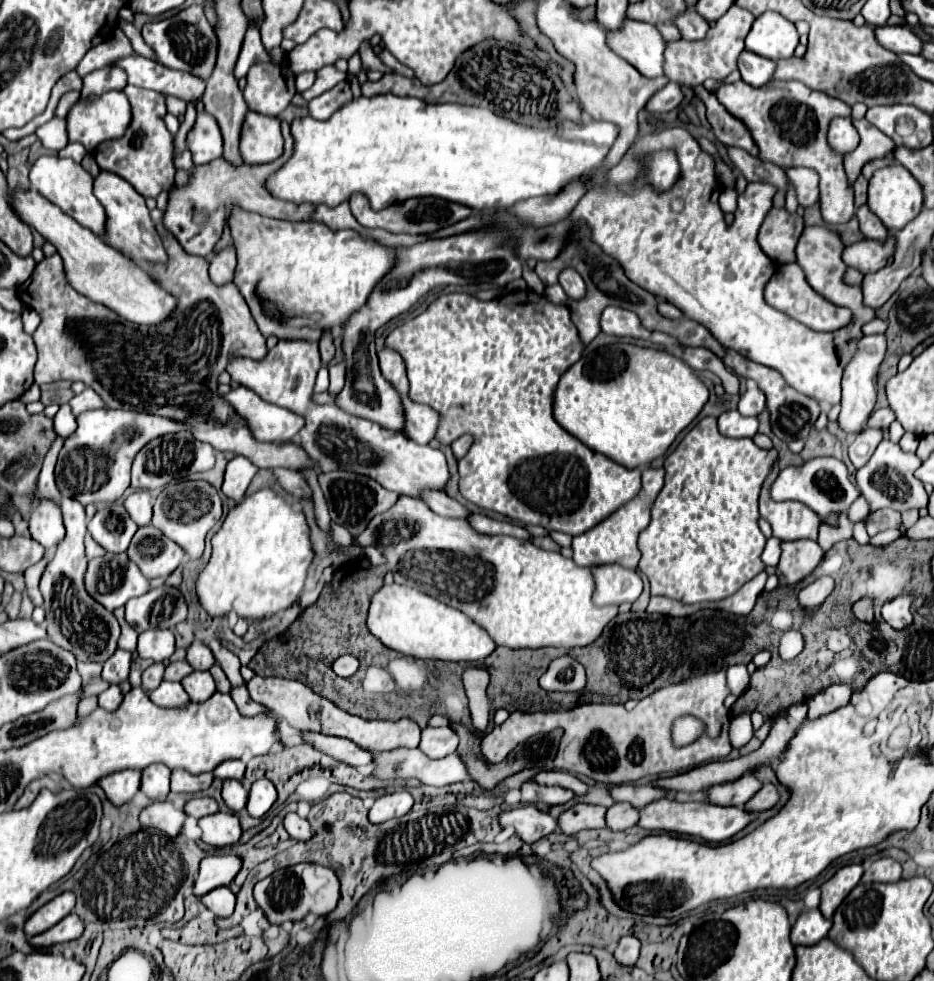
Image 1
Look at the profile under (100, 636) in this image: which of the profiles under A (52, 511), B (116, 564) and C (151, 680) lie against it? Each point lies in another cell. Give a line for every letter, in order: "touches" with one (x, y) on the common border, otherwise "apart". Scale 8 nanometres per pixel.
A: touches (64, 527)
B: touches (89, 593)
C: apart

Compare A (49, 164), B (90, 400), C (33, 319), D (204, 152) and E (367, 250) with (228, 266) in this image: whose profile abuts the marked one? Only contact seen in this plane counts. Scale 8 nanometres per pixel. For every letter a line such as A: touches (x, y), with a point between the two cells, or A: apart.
A: apart
B: apart
C: apart
D: apart
E: touches (237, 262)

